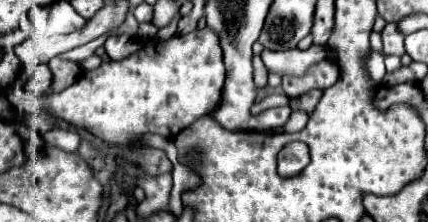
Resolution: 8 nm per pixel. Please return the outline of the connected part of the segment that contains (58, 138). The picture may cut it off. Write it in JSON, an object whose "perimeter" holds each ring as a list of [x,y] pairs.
{"perimeter":[[[55,129],[51,133],[45,133],[43,139],[59,149],[67,149],[67,151],[77,151],[79,143],[81,143],[81,135],[75,131],[65,131],[65,129]]]}

